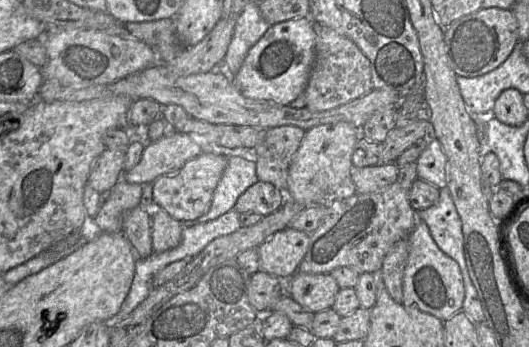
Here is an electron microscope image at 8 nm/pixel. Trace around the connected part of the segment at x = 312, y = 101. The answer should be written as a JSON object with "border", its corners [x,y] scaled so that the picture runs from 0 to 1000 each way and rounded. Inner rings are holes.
{"border":[[[594,63],[597,95],[595,179],[573,262],[577,311],[590,323],[633,314],[705,259],[701,184],[677,133],[629,84]]]}

